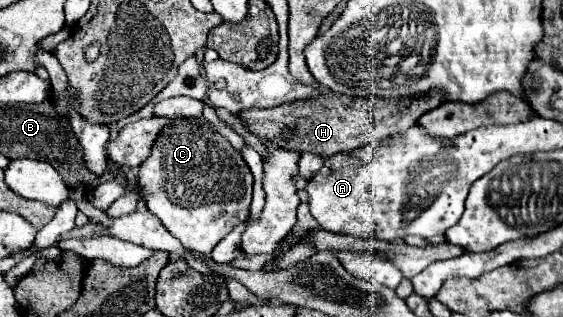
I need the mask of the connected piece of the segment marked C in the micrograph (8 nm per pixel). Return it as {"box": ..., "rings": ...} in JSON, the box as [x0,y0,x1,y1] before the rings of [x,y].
{"box":[136,121,252,255],"rings":[[[176,121],[172,127],[164,127],[156,137],[152,153],[138,167],[136,187],[142,193],[146,207],[152,215],[156,215],[162,225],[174,235],[186,249],[210,255],[212,249],[244,219],[250,215],[252,203],[252,173],[244,163],[240,151],[236,151],[220,133],[212,129],[204,129],[198,123]]]}

